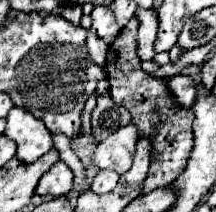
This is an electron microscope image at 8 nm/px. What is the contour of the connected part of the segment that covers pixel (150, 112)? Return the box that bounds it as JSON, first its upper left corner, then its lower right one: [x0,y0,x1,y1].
[105,16,195,196]

